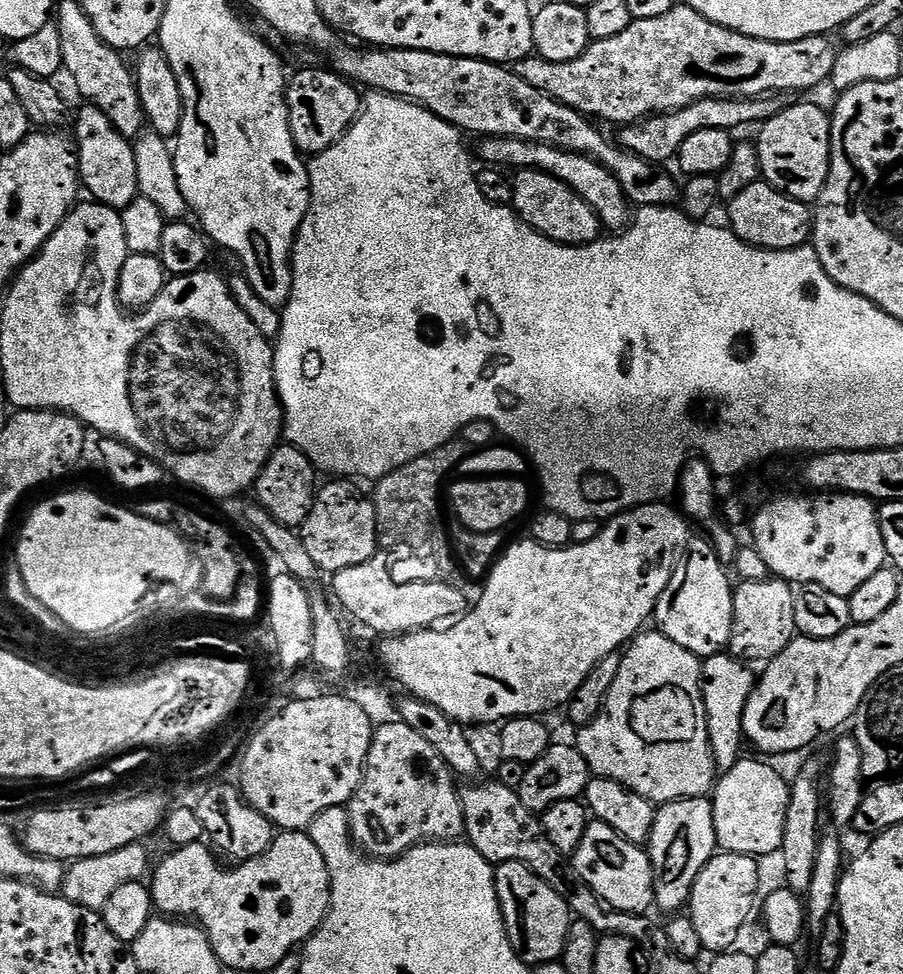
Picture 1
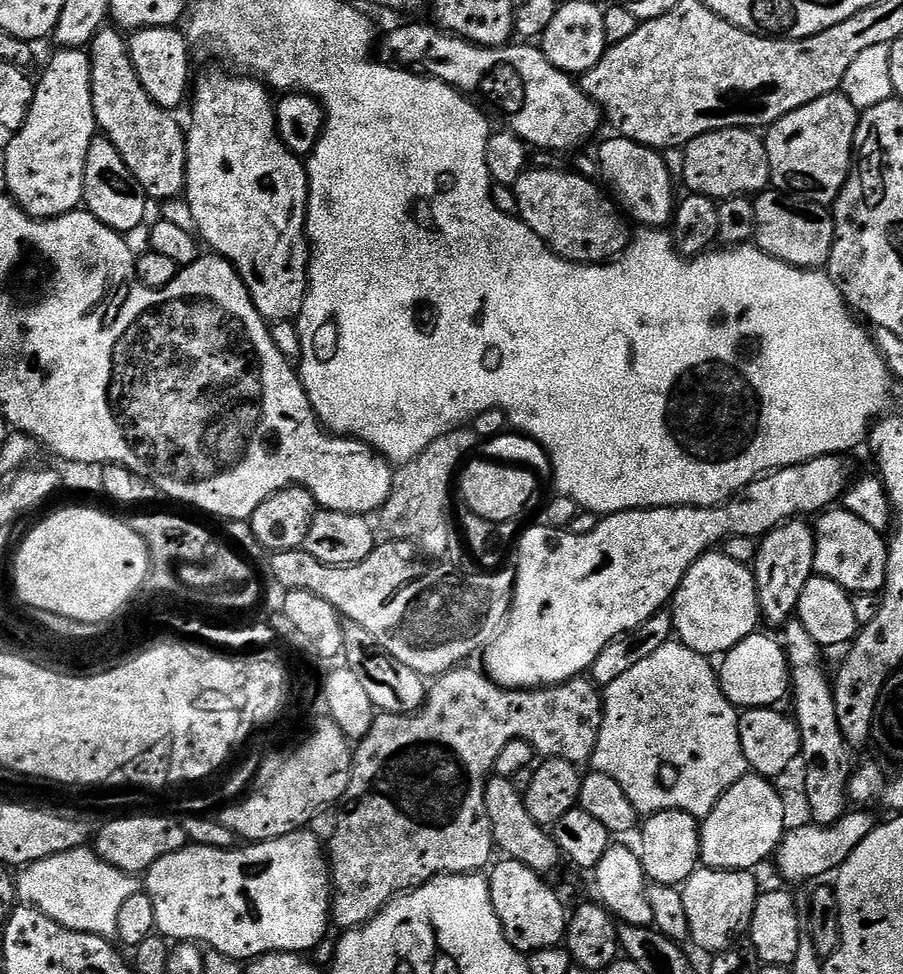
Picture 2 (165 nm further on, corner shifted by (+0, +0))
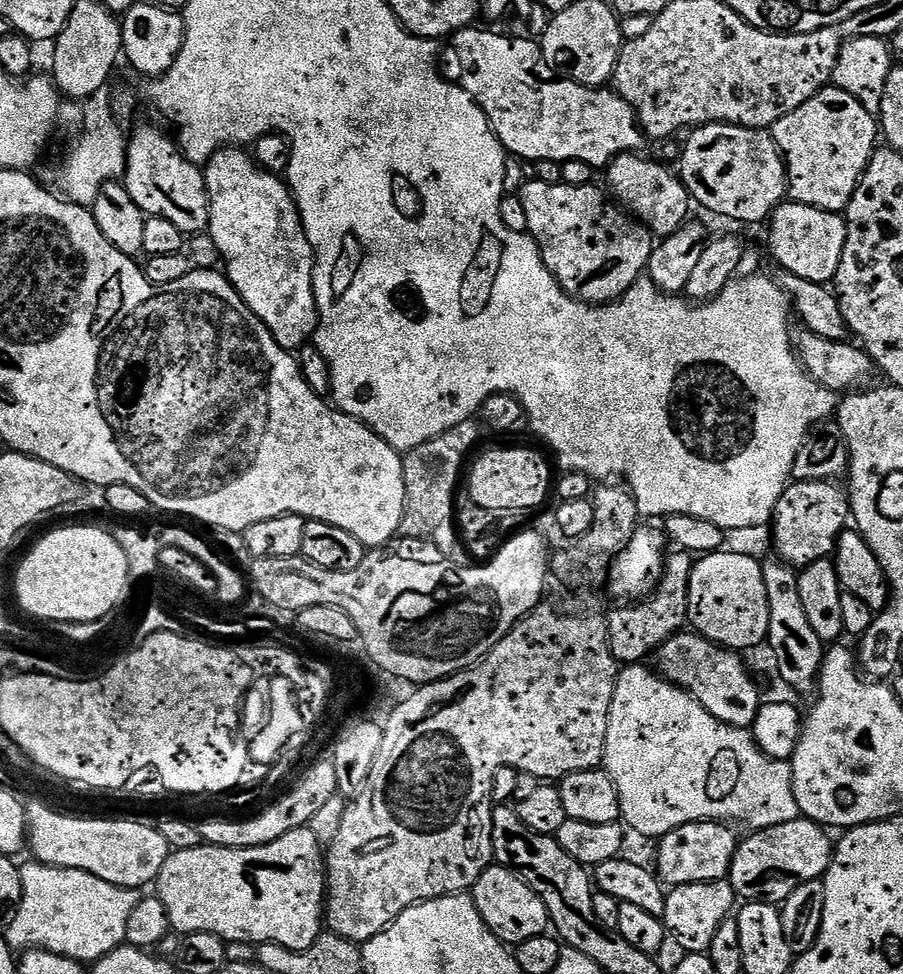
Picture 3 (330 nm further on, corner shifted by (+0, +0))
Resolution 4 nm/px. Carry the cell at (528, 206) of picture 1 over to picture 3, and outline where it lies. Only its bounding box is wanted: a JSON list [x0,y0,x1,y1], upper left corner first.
[520,180,654,304]

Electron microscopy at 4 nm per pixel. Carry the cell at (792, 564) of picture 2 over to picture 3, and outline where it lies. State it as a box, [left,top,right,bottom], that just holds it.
[770,480,850,570]

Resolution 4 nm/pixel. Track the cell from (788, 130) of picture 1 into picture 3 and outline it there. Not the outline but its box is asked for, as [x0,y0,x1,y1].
[770,86,878,213]

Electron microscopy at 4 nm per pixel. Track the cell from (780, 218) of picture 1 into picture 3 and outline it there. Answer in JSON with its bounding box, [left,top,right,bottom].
[767,202,848,286]

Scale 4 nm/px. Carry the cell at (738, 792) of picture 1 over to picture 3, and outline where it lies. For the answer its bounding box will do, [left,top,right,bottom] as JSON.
[655,820,738,885]

